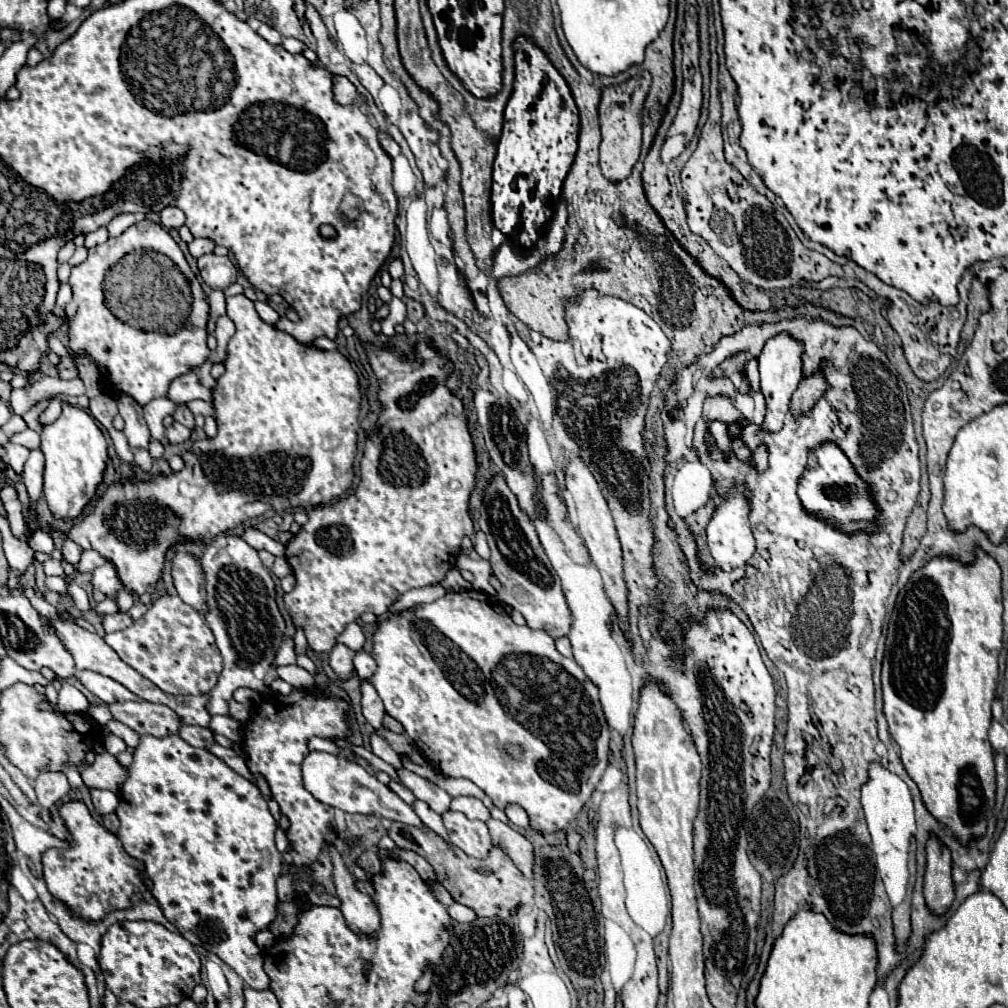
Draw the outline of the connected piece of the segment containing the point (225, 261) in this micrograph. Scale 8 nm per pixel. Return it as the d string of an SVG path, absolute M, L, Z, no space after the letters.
M214 253L202 255L198 259L198 269L204 279L204 283L212 289L226 289L236 281L238 269L228 257L220 257Z

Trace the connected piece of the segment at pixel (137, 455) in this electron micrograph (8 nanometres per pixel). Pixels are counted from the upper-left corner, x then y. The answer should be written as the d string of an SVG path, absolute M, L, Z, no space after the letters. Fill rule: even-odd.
M132 448L131 451L134 454L134 460L136 464L147 473L152 473L152 462L153 459L150 456L147 450L139 449L139 448Z

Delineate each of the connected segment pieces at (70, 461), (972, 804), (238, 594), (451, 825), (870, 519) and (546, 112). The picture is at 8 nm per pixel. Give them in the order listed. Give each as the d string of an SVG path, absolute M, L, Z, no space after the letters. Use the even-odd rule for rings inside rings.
M66 405L66 411L62 411L62 415L52 425L44 425L40 437L42 453L46 457L44 497L56 517L74 519L82 513L86 503L92 499L96 485L102 481L108 459L106 439L94 417L72 405Z
M974 547L976 561L974 563L960 563L958 559L950 555L938 555L930 559L922 569L914 571L914 575L908 579L904 589L898 593L896 607L890 615L888 625L888 639L886 639L886 653L882 663L882 689L884 689L884 715L890 725L890 735L900 747L902 763L912 777L912 781L918 785L924 805L928 811L940 821L950 825L952 833L966 843L970 837L980 837L986 833L986 823L992 817L994 809L994 751L988 741L988 729L992 721L992 699L996 693L996 679L998 679L998 653L1002 649L1002 593L1000 593L1000 567L994 561L994 557L986 555L984 549Z
M220 535L206 547L202 559L204 573L204 591L208 611L204 619L216 637L216 645L224 659L224 669L220 675L220 683L216 691L208 697L208 713L210 715L226 715L226 701L232 697L232 691L238 687L248 687L258 693L268 693L266 673L270 671L276 651L286 633L284 617L276 605L276 587L262 565L258 553L240 537Z
M446 811L442 815L444 827L450 835L450 841L462 849L468 857L474 859L486 859L492 849L492 837L488 833L486 823L472 821L466 815L460 815L456 811Z
M832 441L816 445L808 453L806 469L798 483L798 499L804 511L828 525L832 525L842 535L856 535L856 533L876 533L880 523L878 515L880 509L874 503L870 485L856 473L852 461L846 453Z
M520 35L514 41L514 91L504 111L504 129L498 141L498 153L494 163L494 185L492 185L492 219L494 225L508 235L516 247L532 247L538 239L538 231L552 217L552 205L560 199L560 187L568 175L576 145L578 145L578 109L564 77L550 63L546 53L534 43L532 37Z

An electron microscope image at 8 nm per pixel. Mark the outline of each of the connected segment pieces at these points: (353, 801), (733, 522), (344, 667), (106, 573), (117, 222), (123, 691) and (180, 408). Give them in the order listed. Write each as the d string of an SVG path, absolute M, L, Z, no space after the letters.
M312 751L302 763L302 773L304 773L304 789L310 791L318 801L332 805L334 809L342 809L348 813L366 813L366 815L386 817L386 819L400 821L412 827L422 827L422 821L412 811L412 807L408 807L394 791L384 787L374 775L366 773L354 761L344 761L330 753Z
M734 491L716 507L708 527L706 527L706 543L714 561L714 567L722 571L732 571L736 567L744 567L756 551L756 541L748 523L748 491Z
M336 643L334 649L329 653L330 666L340 677L350 677L350 671L352 671L352 659L354 659L354 651L344 645L344 643Z
M98 567L92 573L92 587L102 591L106 597L112 597L120 589L120 581L116 577L114 567Z
M120 213L108 223L108 233L110 233L110 237L116 237L116 235L126 231L134 223L136 223L136 215L134 213Z
M76 671L76 677L80 679L80 683L92 693L96 695L100 701L112 705L112 703L124 703L124 701L138 701L138 697L134 693L130 693L124 685L116 683L114 679L108 679L100 673L94 671Z
M180 403L180 405L176 405L176 411L174 411L174 415L172 415L178 423L182 423L182 425L186 425L188 429L194 429L194 415L192 415L192 411L184 405L184 403Z

